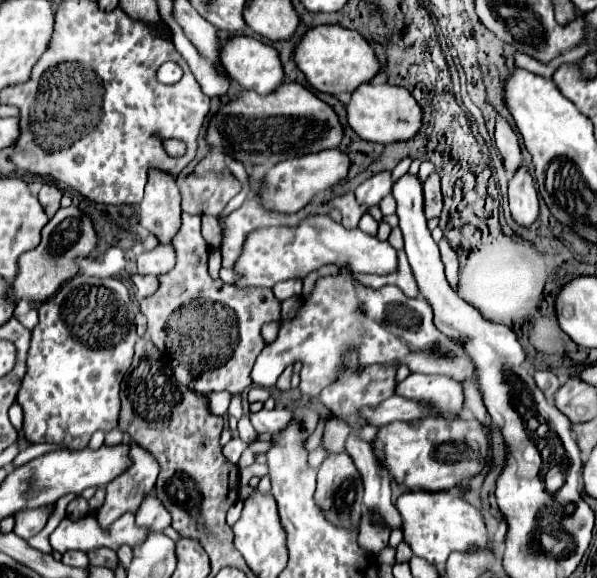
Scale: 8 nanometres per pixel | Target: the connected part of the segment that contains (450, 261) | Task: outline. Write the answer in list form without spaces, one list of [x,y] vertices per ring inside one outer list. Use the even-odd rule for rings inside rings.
[[[446,239],[440,241],[440,251],[444,251],[446,279],[448,279],[450,285],[456,289],[456,285],[458,285],[458,259],[456,259],[456,253],[450,249],[450,245],[446,243]]]

